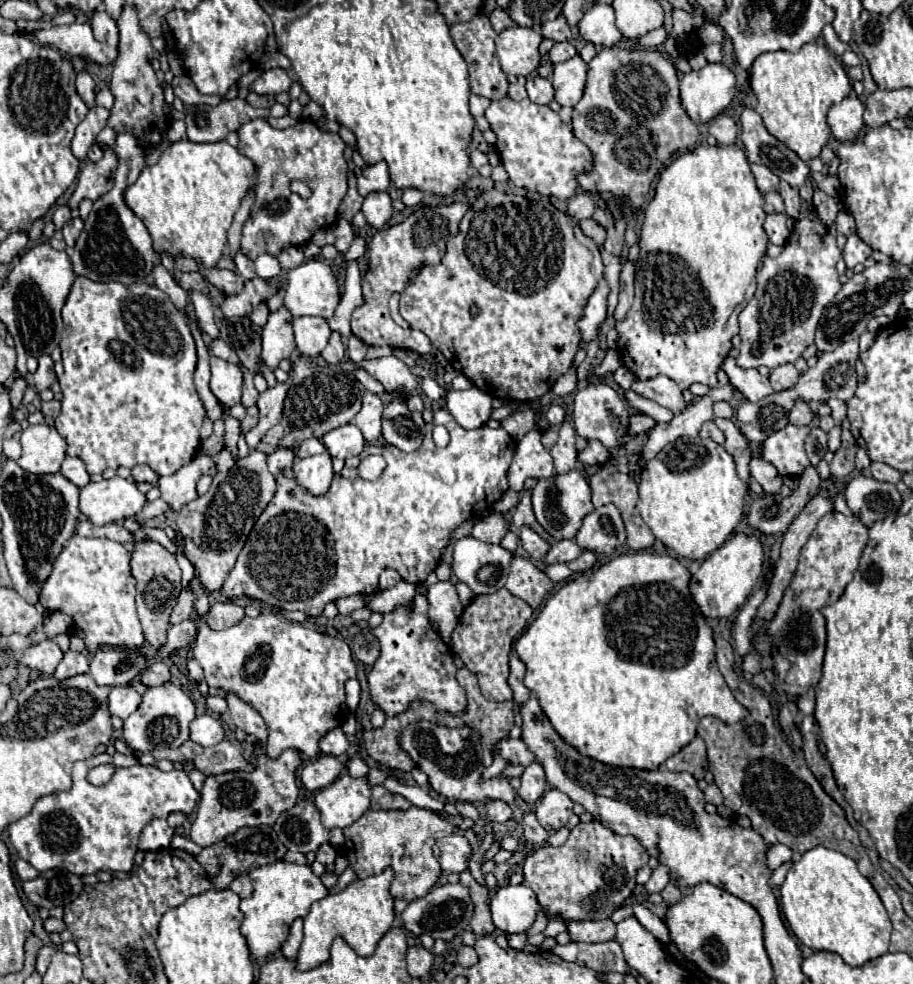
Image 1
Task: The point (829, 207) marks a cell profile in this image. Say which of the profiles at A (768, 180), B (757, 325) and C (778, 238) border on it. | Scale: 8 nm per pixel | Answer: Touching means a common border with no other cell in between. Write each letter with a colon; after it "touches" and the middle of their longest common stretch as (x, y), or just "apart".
A: apart
B: touches (818, 214)
C: apart

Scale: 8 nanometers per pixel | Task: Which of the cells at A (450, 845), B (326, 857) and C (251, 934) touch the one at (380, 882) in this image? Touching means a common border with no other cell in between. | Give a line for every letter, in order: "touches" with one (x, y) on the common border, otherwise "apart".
A: apart
B: apart
C: touches (314, 903)

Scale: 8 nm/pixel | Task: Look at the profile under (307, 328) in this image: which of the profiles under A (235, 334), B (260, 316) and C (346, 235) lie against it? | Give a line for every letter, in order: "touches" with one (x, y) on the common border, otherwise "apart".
A: apart
B: apart
C: apart

